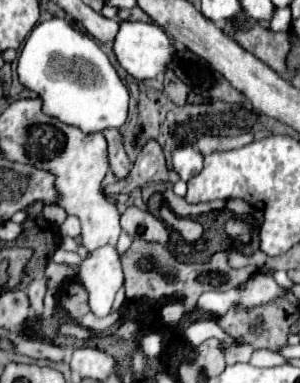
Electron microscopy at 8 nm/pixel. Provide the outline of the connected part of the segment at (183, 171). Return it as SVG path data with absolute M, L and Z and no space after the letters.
M177 147L177 151L173 151L173 169L183 181L189 181L191 177L201 173L203 155L193 147Z

